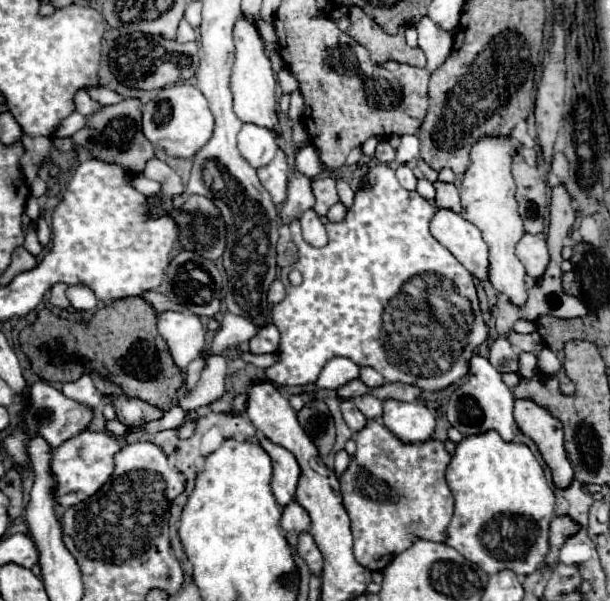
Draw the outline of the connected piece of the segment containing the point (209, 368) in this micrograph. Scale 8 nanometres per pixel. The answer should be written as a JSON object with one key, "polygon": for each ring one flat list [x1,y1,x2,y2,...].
{"polygon":[[209,355,197,387,179,399,179,405,189,411,189,419,179,429,179,437,191,437,195,429,197,409,213,403,225,393,225,375,227,375,225,355]]}

